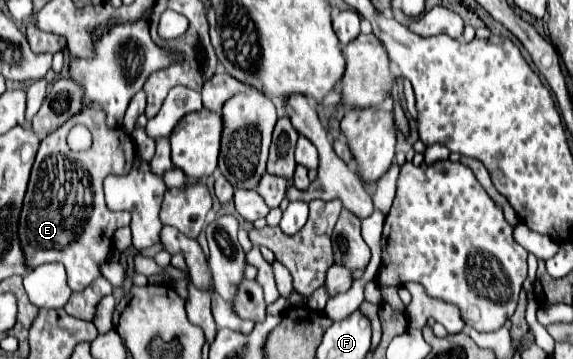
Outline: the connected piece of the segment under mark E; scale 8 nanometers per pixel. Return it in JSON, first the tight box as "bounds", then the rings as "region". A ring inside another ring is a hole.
{"bounds":[19,108,135,292],"region":[[[83,108],[83,112],[77,112],[71,116],[63,126],[59,126],[55,132],[47,134],[41,140],[35,164],[31,168],[29,186],[23,198],[23,208],[19,216],[19,244],[25,256],[25,264],[29,270],[45,264],[45,262],[61,262],[67,270],[67,284],[73,292],[85,290],[91,280],[99,274],[99,264],[105,262],[107,252],[113,246],[113,234],[121,226],[129,226],[131,214],[129,212],[111,212],[103,200],[103,180],[109,174],[127,174],[131,168],[135,156],[135,148],[129,136],[123,134],[121,128],[115,128],[115,132],[107,132],[107,126],[103,124],[103,110],[101,108]],[[73,124],[85,124],[93,134],[93,146],[87,152],[71,152],[65,136]]]}

